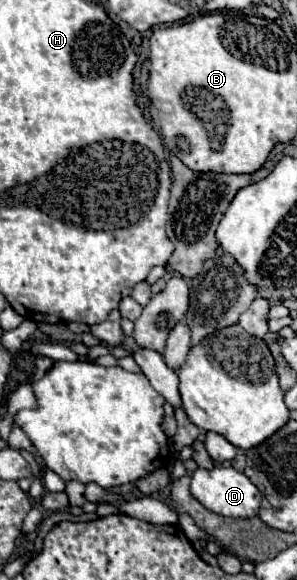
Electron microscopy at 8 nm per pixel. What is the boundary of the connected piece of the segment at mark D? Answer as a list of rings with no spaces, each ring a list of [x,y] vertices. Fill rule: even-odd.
[[[215,467],[213,471],[197,469],[191,475],[191,495],[209,511],[223,517],[255,517],[261,503],[259,489],[233,467]]]

